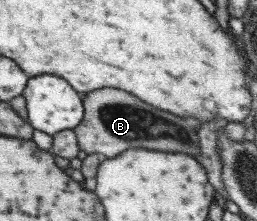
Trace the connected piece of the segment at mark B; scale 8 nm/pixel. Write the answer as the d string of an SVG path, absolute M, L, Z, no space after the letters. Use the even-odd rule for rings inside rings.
M100 88L88 92L81 97L83 106L82 120L72 128L79 150L86 154L97 154L112 158L128 148L146 148L146 150L162 150L162 152L180 152L195 157L199 153L198 137L194 121L183 119L169 112L160 112L128 92L120 92L114 88Z

